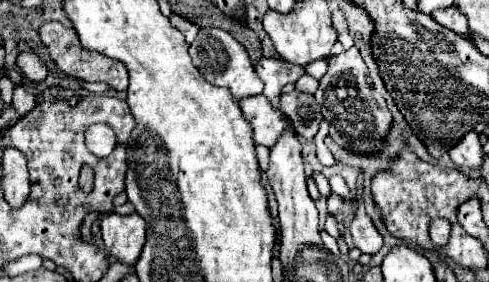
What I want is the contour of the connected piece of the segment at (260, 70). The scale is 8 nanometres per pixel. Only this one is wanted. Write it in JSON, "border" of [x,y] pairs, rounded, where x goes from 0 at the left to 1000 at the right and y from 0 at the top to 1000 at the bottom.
{"border":[[[532,202],[524,223],[524,259],[540,287],[540,337],[556,365],[560,387],[573,387],[573,323],[581,301],[601,294],[613,266],[622,266],[622,238],[581,223],[564,202]]]}

